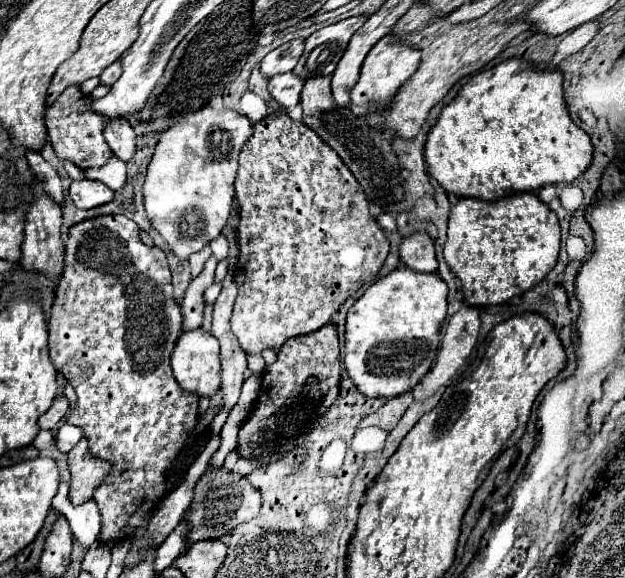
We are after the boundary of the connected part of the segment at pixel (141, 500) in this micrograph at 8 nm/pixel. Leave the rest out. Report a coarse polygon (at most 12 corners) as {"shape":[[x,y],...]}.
{"shape":[[126,216],[68,230],[50,358],[112,462],[122,540],[174,488],[198,396],[172,374],[166,254]]}

